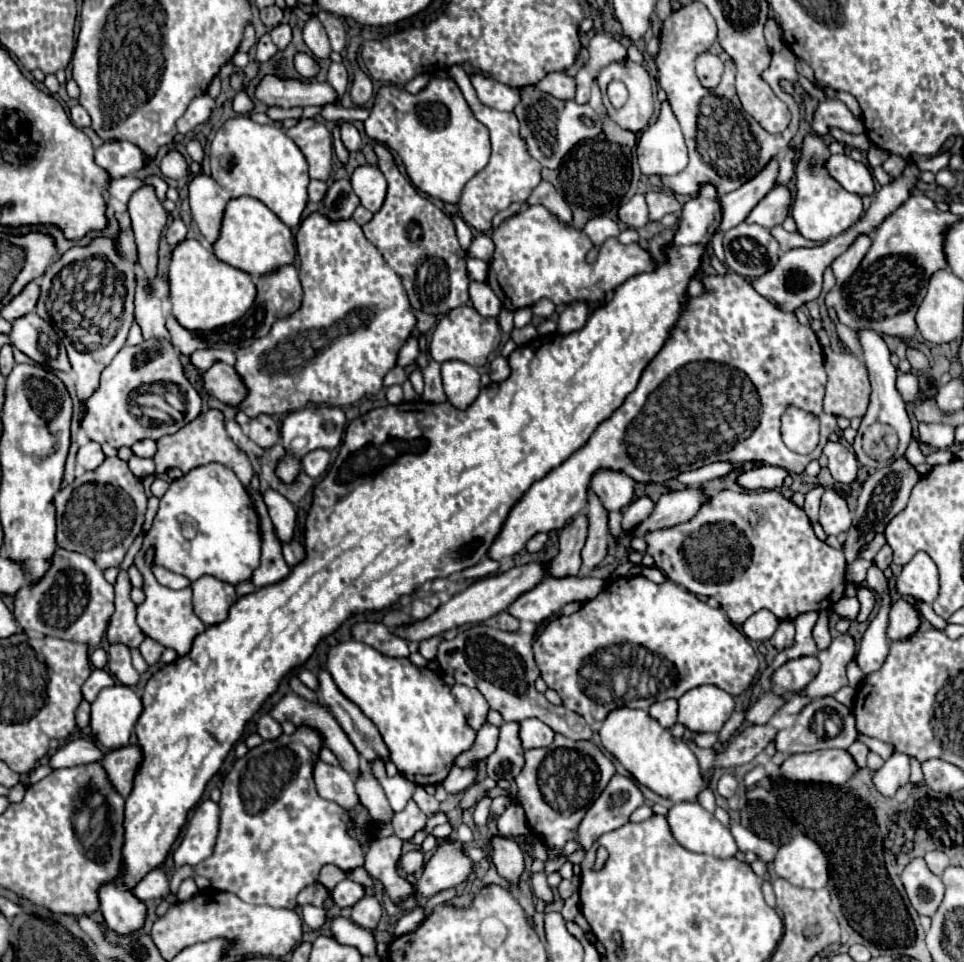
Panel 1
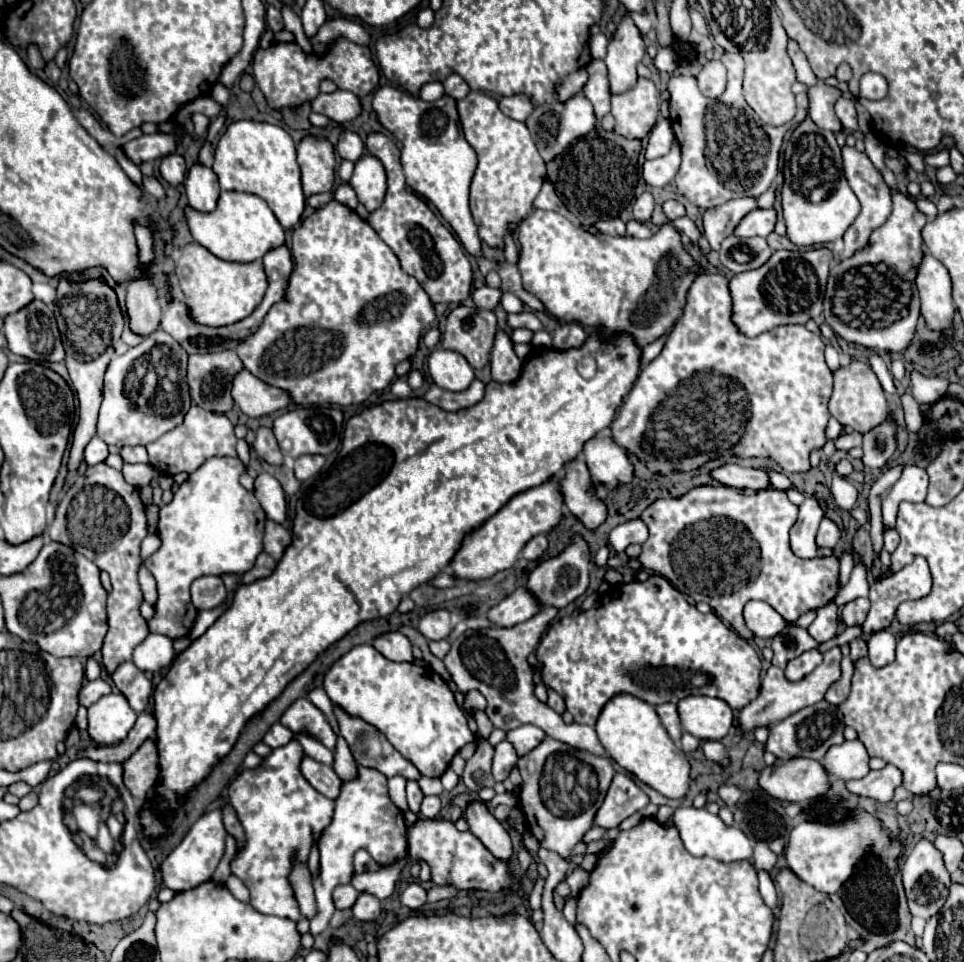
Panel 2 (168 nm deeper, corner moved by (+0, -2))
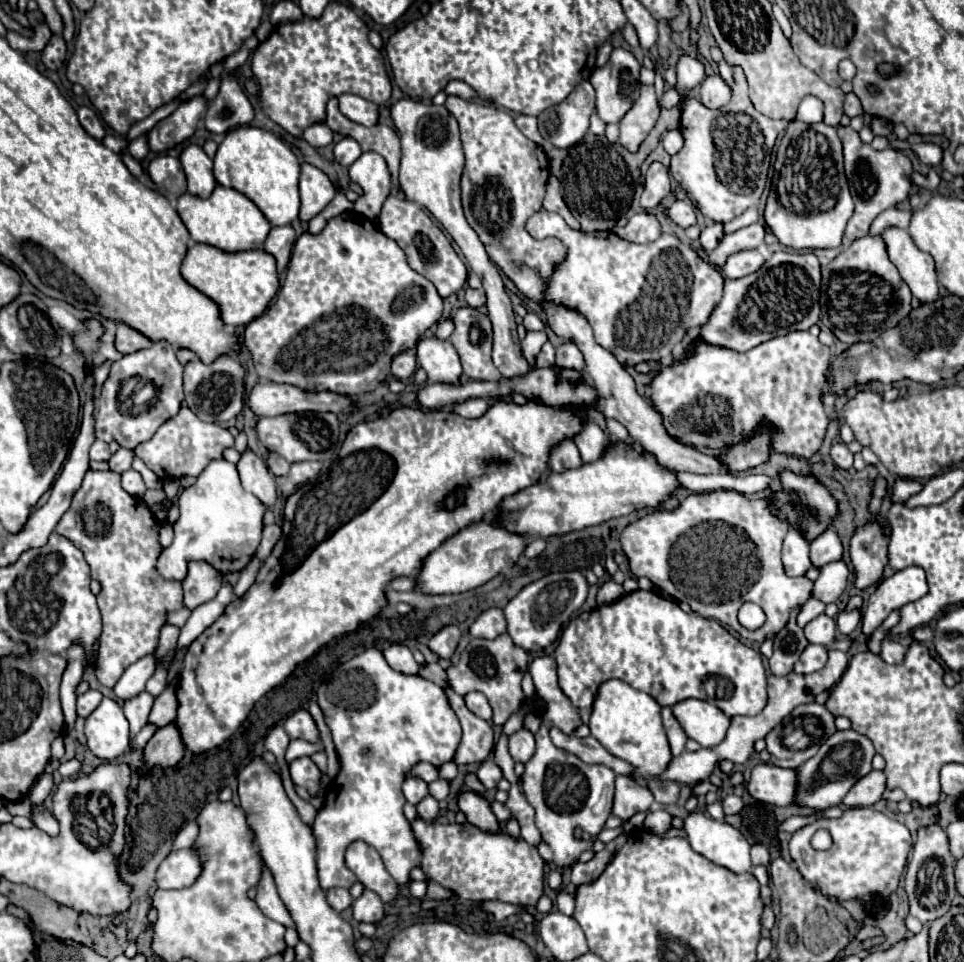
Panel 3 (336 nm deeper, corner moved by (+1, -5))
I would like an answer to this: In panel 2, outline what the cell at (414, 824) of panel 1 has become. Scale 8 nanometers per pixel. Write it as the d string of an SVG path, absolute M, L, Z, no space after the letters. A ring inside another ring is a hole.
M407 781L407 801L409 801L409 809L411 809L413 813L419 811L419 805L421 805L423 797L425 797L425 795L423 795L419 783L417 783L417 781Z

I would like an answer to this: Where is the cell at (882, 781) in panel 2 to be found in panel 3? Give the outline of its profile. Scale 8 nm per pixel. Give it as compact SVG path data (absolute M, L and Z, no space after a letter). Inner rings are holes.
M872 770L870 774L866 774L864 778L860 778L850 792L844 796L842 804L848 808L856 808L856 806L872 806L876 804L882 794L886 790L886 776L884 772Z

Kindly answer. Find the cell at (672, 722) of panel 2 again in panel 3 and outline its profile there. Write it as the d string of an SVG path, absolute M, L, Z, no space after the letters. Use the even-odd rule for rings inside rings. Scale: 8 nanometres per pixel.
M662 708L662 722L664 722L664 728L666 728L666 734L668 734L668 742L670 742L670 748L672 748L672 754L678 756L684 752L684 744L686 744L686 734L682 730L682 726L678 724L678 720L674 718L672 710L670 708Z

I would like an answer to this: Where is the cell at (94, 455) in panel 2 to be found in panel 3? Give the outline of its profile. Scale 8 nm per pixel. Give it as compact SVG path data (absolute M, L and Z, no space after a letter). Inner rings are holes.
M96 440L90 448L90 460L108 460L112 454L108 450L108 444L102 440Z

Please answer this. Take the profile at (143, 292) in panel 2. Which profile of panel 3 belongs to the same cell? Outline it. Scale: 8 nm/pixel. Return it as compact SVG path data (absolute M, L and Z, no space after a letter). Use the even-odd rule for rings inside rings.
M118 322L118 332L116 332L116 348L122 354L130 354L142 348L150 348L152 342L144 334L138 334L138 330L126 326L124 322Z

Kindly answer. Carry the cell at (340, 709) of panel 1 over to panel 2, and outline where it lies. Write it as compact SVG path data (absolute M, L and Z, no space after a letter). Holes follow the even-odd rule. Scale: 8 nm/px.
M335 707L335 717L339 721L341 737L345 737L355 761L363 767L379 769L387 777L401 775L405 779L419 779L419 769L407 761L395 747L387 741L383 733L379 733L373 725L347 715L339 707Z

